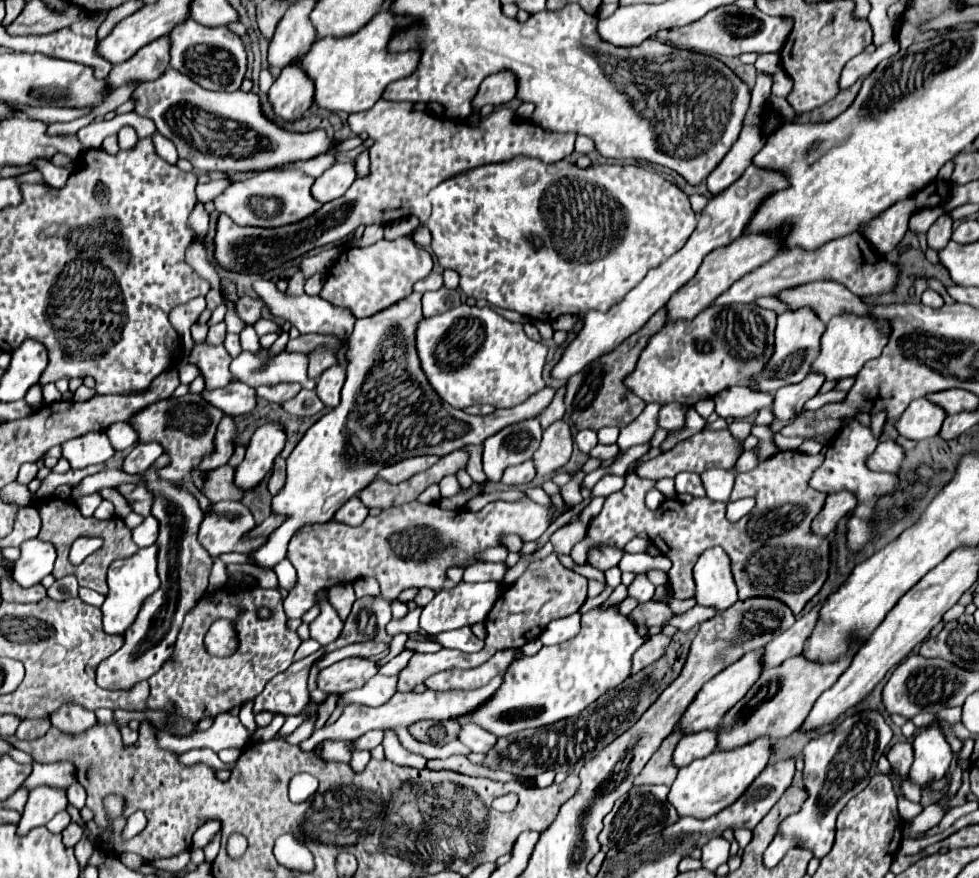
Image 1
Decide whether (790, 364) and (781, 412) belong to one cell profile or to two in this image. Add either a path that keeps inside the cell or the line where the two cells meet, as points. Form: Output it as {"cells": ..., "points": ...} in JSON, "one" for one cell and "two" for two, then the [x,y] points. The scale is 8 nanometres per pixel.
{"cells":"two","points":[[773,393],[776,393],[784,386],[801,382],[811,371]]}

